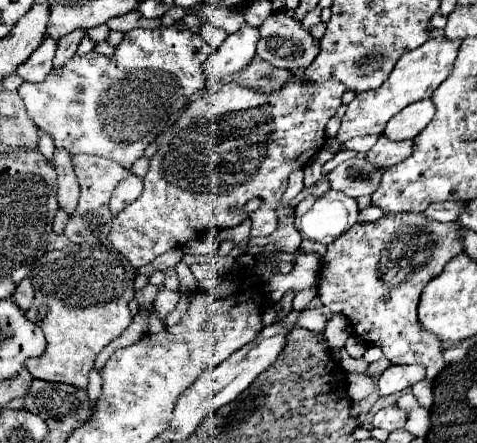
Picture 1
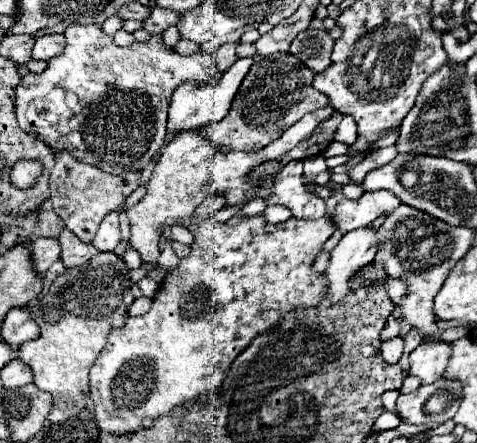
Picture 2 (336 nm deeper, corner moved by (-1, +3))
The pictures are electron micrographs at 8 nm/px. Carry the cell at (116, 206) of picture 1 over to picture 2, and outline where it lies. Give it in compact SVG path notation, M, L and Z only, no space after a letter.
M110 212L100 222L100 228L96 232L96 238L92 244L100 252L112 252L120 244L120 226L118 226L118 212Z

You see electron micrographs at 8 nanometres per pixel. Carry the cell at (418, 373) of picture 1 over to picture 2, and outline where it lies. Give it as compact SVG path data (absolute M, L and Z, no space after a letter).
M422 342L416 350L410 352L408 376L420 378L422 384L432 384L442 378L448 356L450 348L446 342Z

